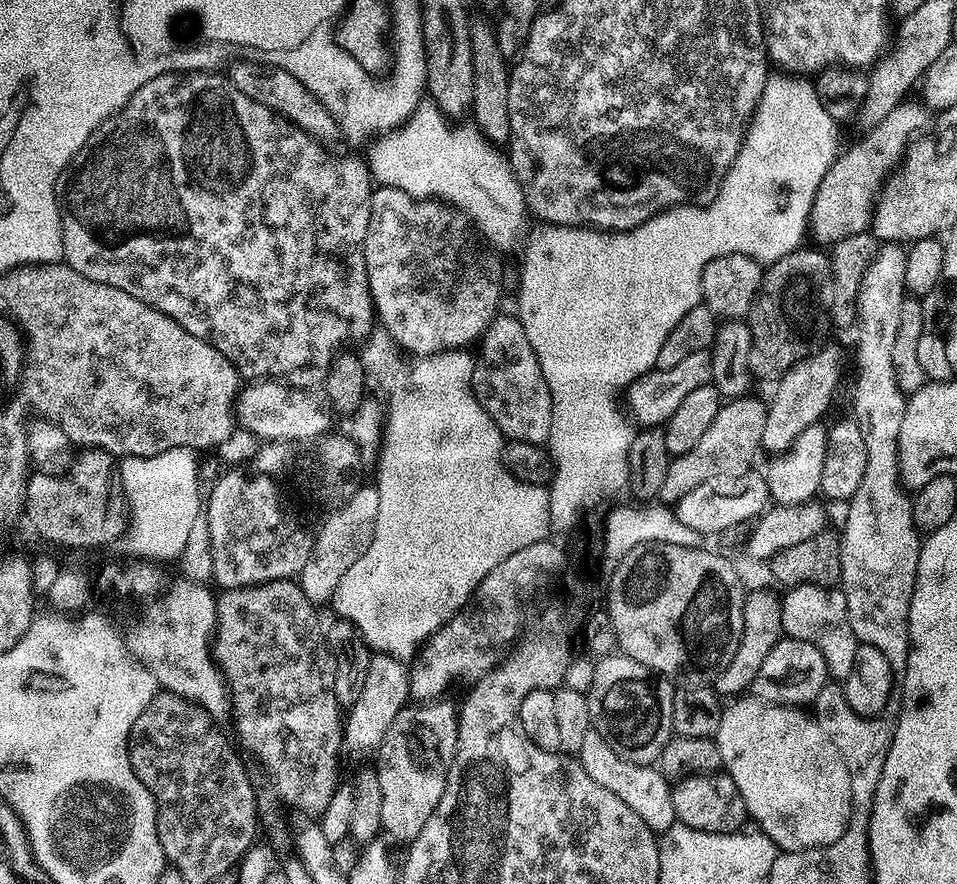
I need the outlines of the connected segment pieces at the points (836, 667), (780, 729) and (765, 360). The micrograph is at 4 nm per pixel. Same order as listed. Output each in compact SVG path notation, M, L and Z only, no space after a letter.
M797 584L787 592L780 604L784 636L810 642L810 646L822 654L822 662L826 662L829 677L833 681L843 682L850 670L854 670L854 654L858 643L854 630L850 630L844 592L835 587L813 584Z
M736 698L725 707L724 722L718 726L714 737L722 754L723 771L734 778L734 786L738 786L740 803L747 815L760 823L759 831L771 838L780 852L801 852L830 846L842 838L852 817L850 770L846 770L842 754L834 742L826 738L815 715L808 713L807 716L804 712L807 711L796 706L767 704L755 698Z
M797 250L786 254L764 273L761 288L753 298L752 307L746 315L750 330L750 358L748 369L759 380L779 381L797 360L811 356L825 343L824 335L830 325L830 312L820 305L812 292L827 293L832 287L832 262L820 252Z

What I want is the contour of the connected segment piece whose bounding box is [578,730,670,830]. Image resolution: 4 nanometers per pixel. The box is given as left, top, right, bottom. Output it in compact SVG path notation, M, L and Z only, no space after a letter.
M595 730L586 734L578 751L578 759L590 779L598 782L598 786L606 786L610 794L618 794L618 798L622 798L622 802L626 802L626 806L630 806L630 810L634 810L638 818L648 823L649 828L660 830L660 827L670 820L670 784L660 773L659 767L624 760L614 754L610 746L606 746L606 742Z

